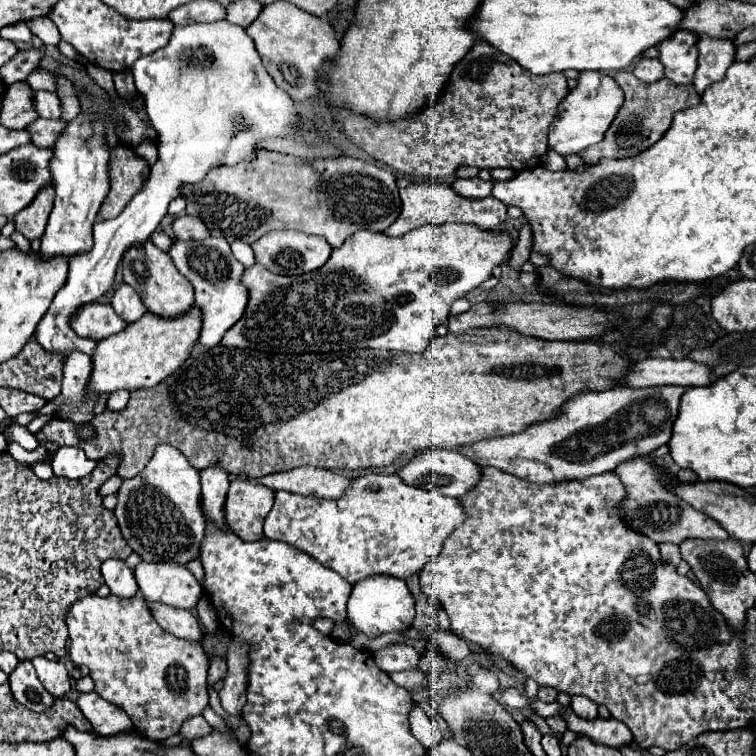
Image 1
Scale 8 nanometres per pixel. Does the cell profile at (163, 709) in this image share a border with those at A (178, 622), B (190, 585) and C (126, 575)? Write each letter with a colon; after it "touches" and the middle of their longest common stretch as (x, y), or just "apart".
A: touches (169, 632)
B: touches (143, 597)
C: touches (123, 597)

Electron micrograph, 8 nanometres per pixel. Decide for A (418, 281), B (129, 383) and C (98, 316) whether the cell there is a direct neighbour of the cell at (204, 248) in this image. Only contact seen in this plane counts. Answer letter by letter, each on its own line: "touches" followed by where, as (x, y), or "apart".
A: touches (245, 308)
B: touches (200, 321)
C: apart

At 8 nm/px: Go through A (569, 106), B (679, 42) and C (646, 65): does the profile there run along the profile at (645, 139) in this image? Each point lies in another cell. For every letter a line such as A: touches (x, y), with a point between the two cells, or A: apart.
A: touches (614, 115)
B: touches (677, 82)
C: touches (644, 80)

